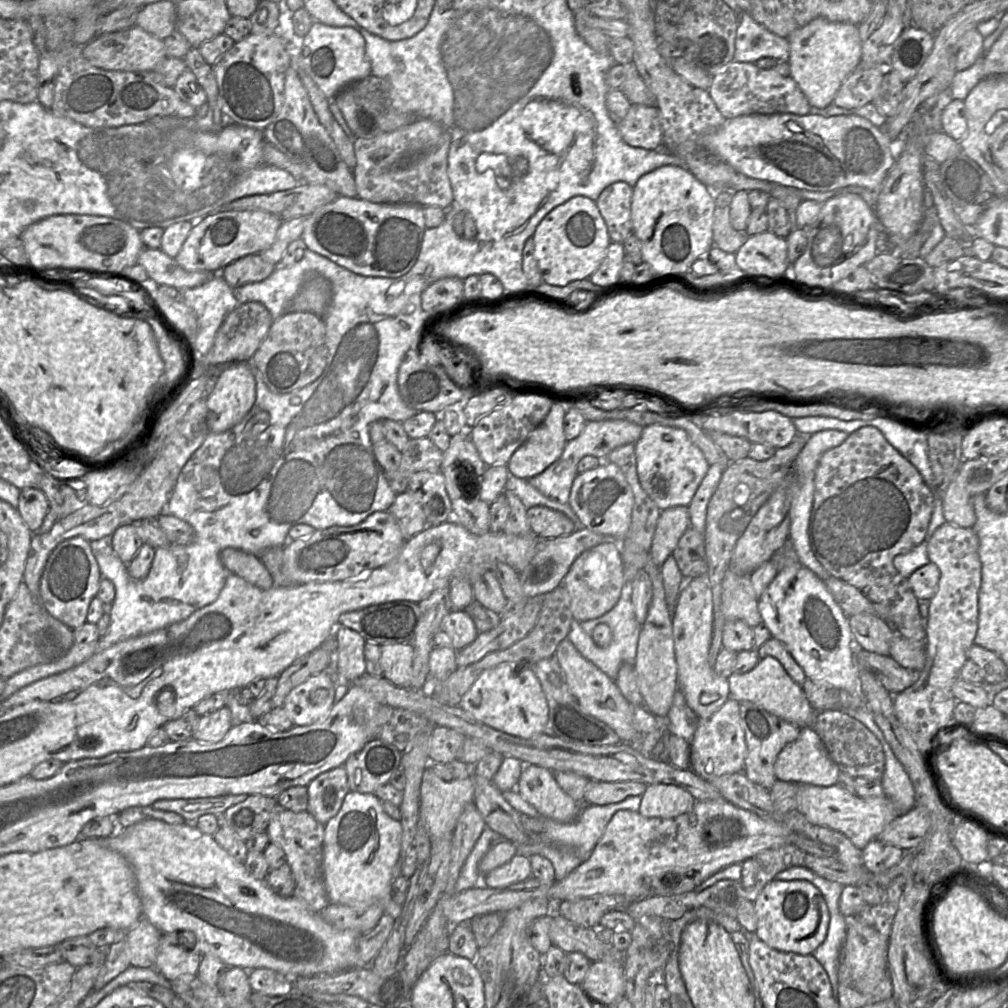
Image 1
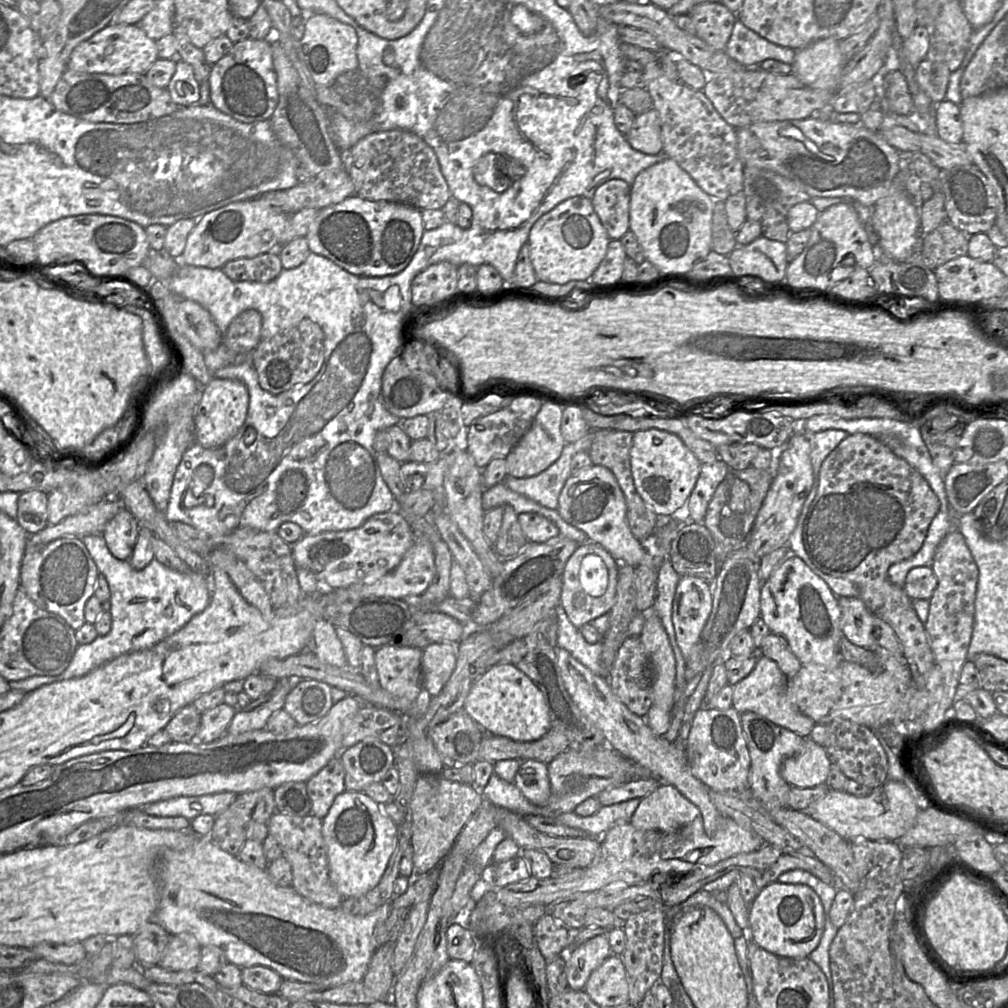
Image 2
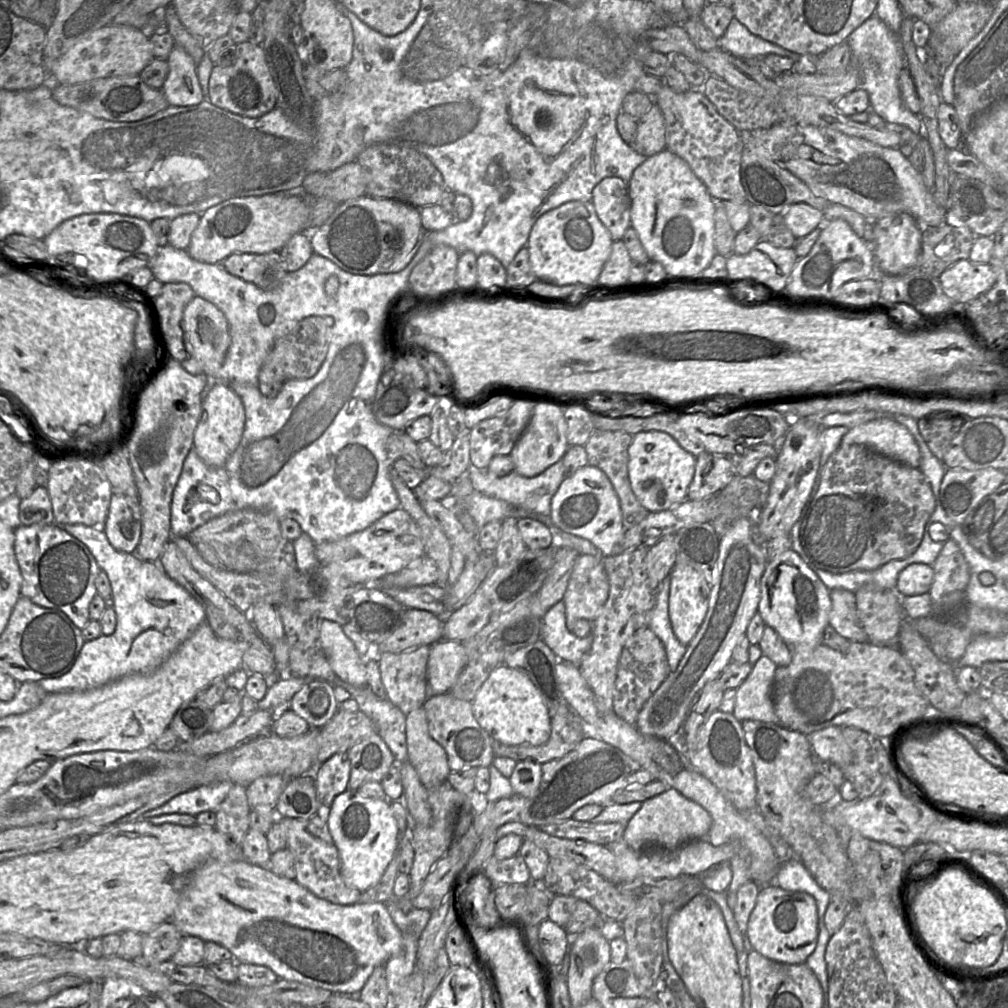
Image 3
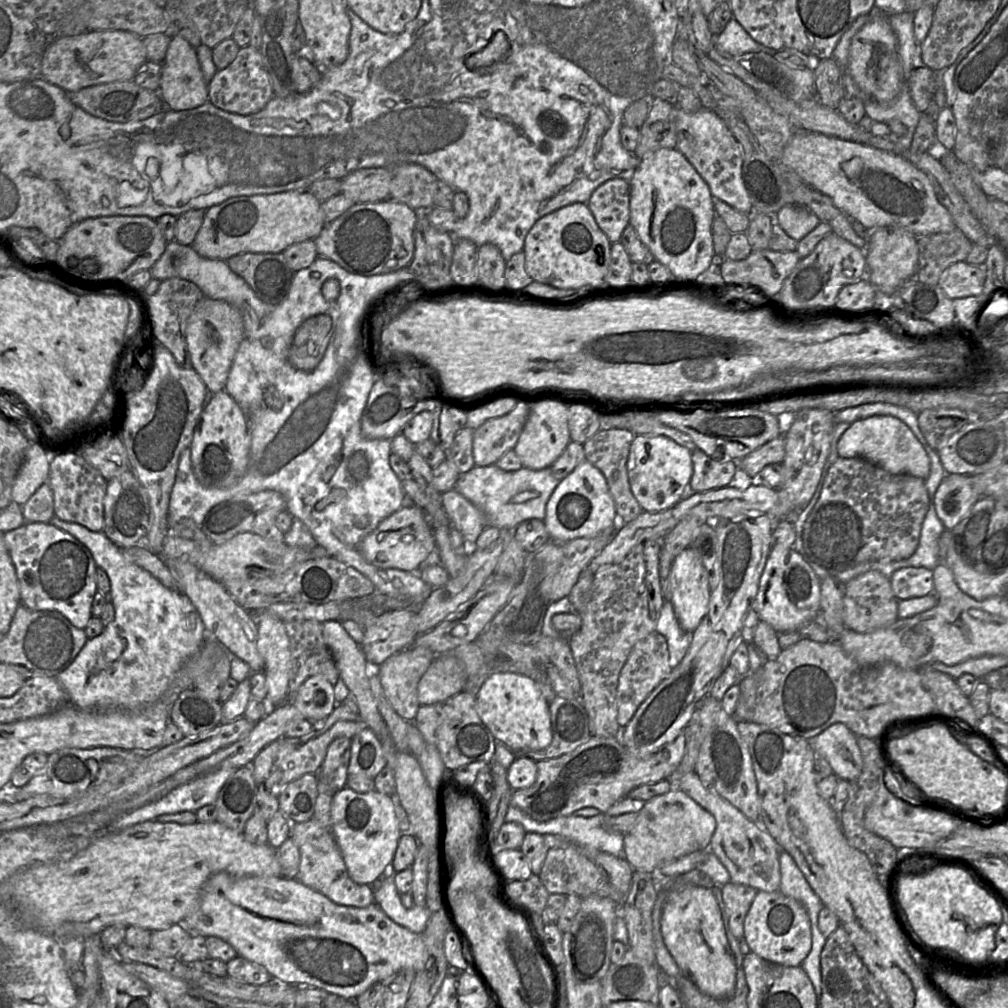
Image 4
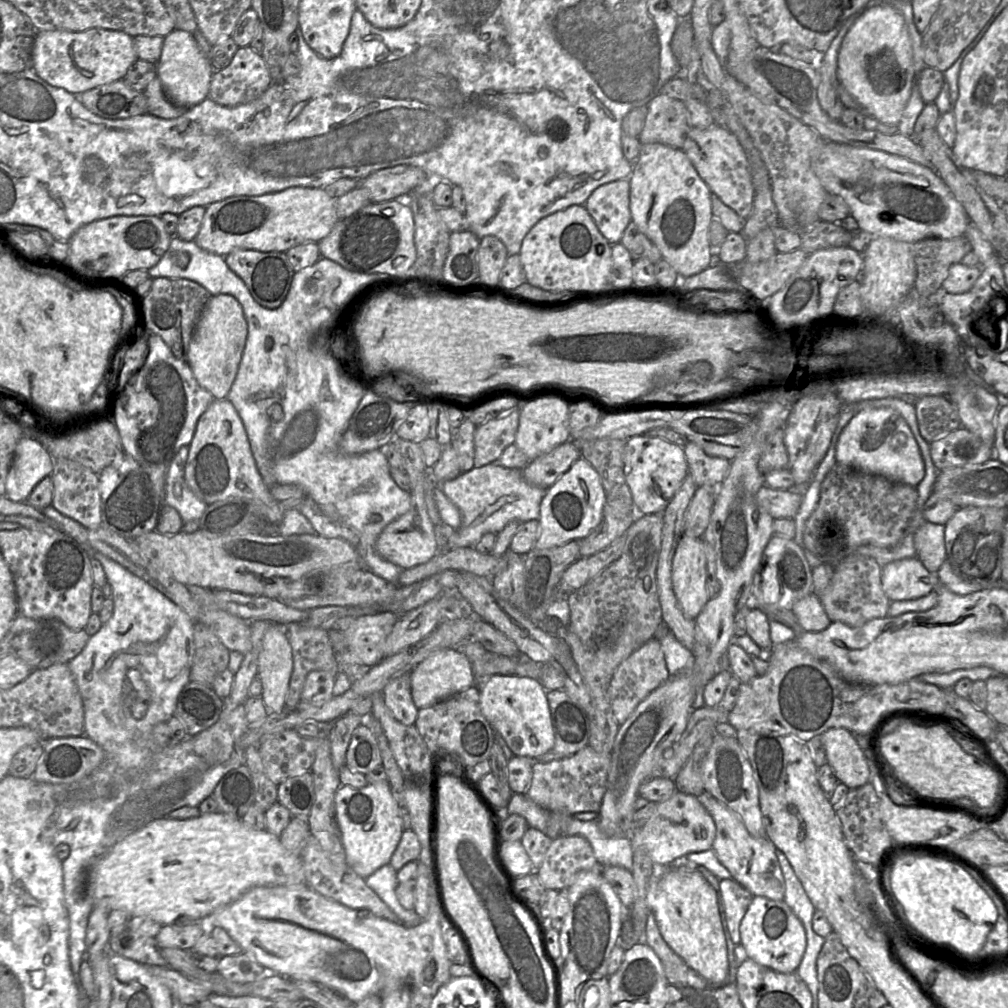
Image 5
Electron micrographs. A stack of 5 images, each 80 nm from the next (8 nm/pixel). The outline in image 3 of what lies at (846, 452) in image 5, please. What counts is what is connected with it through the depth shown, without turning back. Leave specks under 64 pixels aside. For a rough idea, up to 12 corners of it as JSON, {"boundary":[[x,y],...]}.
{"boundary":[[892,417],[850,428],[839,447],[863,445],[919,468],[919,447]]}

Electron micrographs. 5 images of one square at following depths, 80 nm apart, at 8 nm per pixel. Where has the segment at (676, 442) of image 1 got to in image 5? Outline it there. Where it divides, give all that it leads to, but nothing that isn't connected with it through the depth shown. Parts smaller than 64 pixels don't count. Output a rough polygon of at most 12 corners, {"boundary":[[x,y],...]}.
{"boundary":[[625,441],[637,513],[663,513],[688,474],[684,449]]}

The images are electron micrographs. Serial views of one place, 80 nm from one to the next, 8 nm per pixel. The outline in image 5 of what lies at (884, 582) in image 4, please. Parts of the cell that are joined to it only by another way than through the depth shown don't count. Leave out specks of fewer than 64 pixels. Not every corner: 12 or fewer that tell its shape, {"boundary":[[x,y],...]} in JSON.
{"boundary":[[853,552],[819,600],[831,622],[859,627],[891,603],[881,566]]}

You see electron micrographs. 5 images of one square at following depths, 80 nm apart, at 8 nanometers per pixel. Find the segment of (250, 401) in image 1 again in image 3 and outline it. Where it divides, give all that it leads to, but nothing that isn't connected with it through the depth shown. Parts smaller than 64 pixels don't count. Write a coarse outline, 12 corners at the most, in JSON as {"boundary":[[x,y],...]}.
{"boundary":[[213,382],[202,402],[193,448],[220,467],[246,422],[239,395]]}

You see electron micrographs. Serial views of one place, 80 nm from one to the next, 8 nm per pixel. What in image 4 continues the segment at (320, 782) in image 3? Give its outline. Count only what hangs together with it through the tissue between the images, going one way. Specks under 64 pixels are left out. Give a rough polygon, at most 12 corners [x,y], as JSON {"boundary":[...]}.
{"boundary":[[351,739],[328,746],[316,773],[337,792],[346,787]]}

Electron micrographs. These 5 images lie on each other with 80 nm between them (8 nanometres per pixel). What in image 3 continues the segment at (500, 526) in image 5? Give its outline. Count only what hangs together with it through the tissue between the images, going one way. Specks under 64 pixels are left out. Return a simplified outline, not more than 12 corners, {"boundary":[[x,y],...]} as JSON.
{"boundary":[[562,460],[531,478],[471,466],[475,491],[547,516],[566,478]]}

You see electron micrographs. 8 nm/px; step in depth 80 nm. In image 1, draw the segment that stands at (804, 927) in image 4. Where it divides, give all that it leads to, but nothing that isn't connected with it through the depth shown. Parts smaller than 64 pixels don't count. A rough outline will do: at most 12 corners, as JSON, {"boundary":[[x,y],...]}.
{"boundary":[[772,880],[753,902],[770,948],[811,955],[829,910],[805,880]]}

